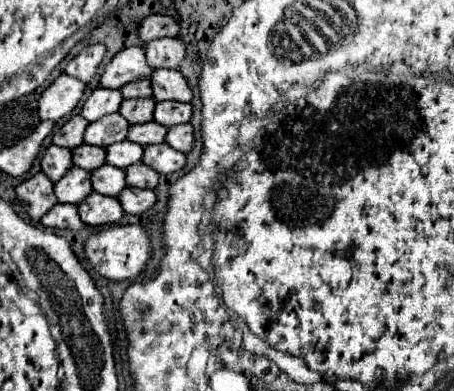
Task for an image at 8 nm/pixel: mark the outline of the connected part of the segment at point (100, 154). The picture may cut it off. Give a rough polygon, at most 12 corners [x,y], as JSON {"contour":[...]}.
{"contour":[[81,144],[75,166],[89,172],[105,164],[105,148]]}

